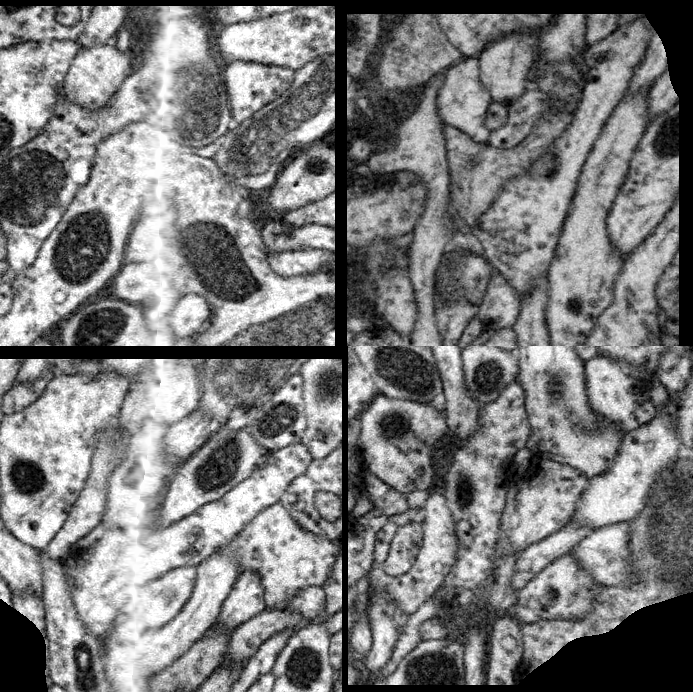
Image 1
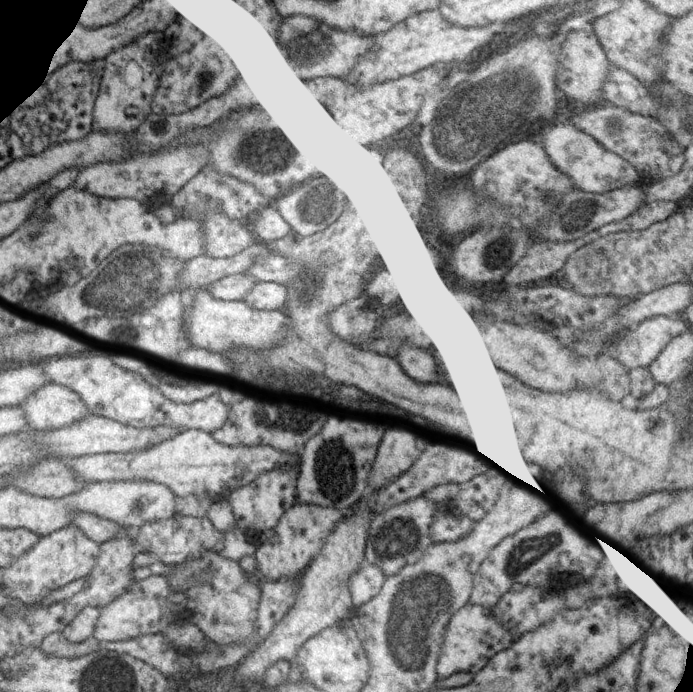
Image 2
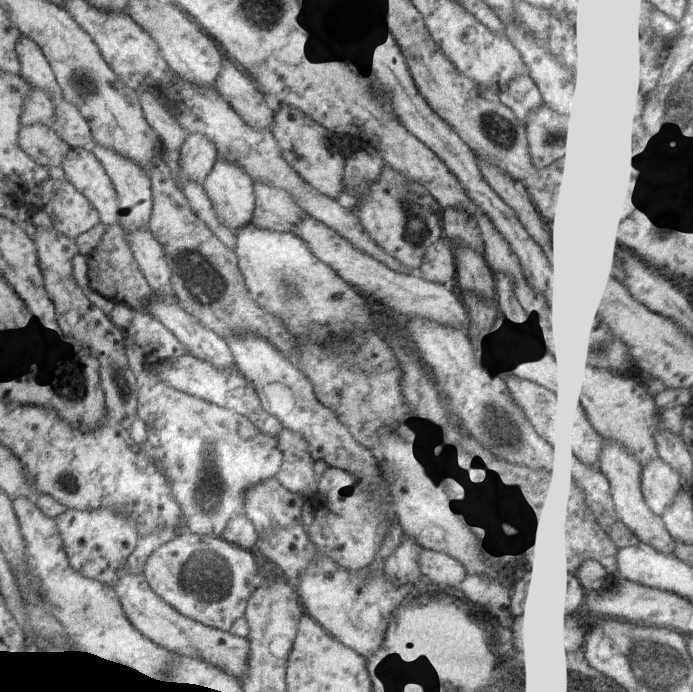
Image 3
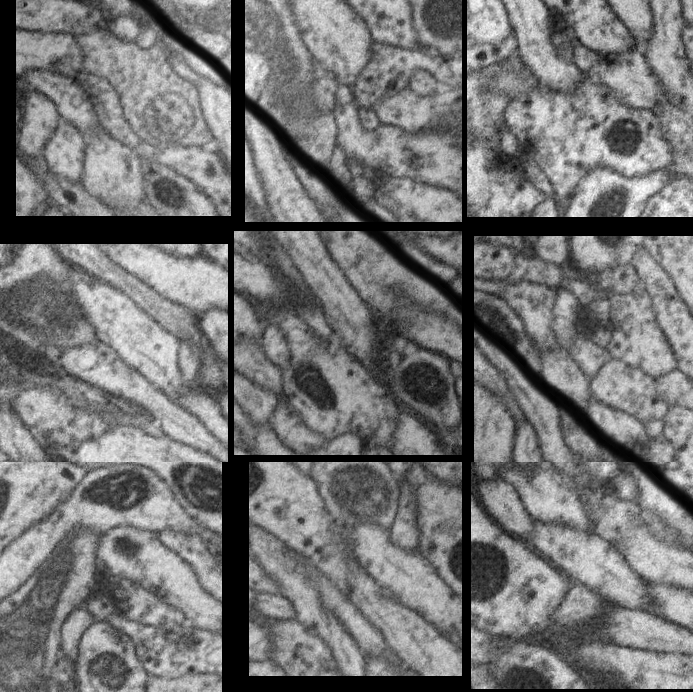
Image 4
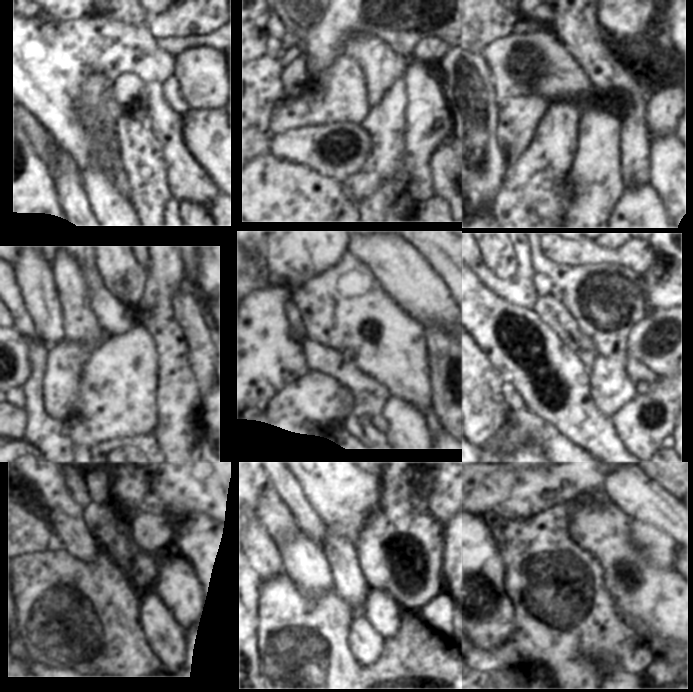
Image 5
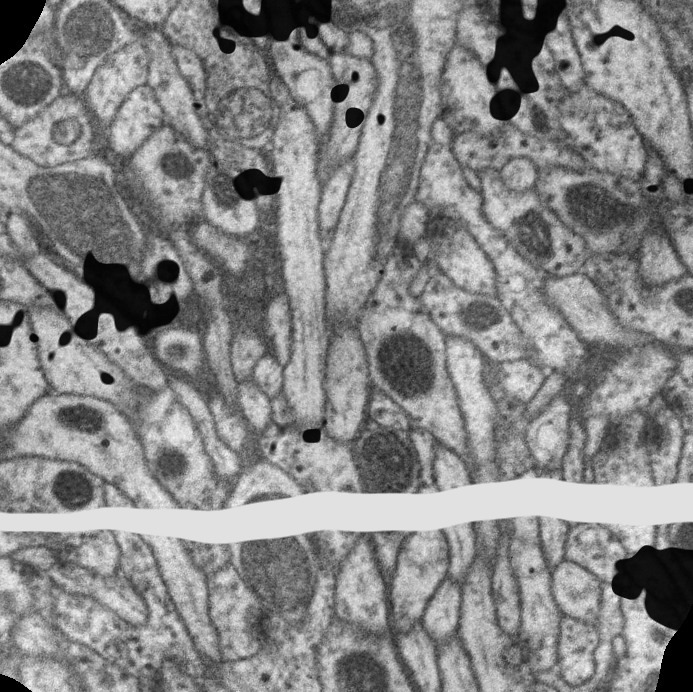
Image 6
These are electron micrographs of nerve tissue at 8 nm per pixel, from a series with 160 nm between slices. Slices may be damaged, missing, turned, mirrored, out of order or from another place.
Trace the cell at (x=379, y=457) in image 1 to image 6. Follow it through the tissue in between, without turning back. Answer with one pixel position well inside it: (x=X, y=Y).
(x=522, y=380)

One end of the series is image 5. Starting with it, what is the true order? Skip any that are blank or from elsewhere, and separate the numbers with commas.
5, 1, 2, 6, 4, 3

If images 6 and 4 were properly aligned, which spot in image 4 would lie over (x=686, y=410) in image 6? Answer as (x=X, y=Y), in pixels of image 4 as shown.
(x=673, y=261)

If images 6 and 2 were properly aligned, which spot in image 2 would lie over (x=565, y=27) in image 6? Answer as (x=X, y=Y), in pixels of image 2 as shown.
(x=617, y=585)

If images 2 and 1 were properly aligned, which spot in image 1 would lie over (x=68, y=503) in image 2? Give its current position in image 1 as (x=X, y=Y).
(x=263, y=618)

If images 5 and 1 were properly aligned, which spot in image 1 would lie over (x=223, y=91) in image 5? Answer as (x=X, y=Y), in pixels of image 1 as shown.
(x=460, y=72)

